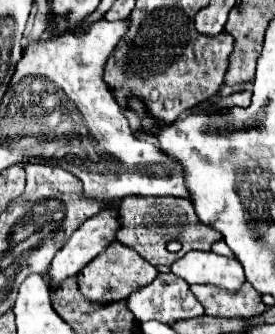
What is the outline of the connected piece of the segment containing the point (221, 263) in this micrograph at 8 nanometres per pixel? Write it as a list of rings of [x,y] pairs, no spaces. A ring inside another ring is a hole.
[[[191,251],[185,253],[171,265],[171,271],[189,285],[203,284],[225,287],[229,291],[243,285],[245,275],[237,259],[215,255],[213,251]]]

